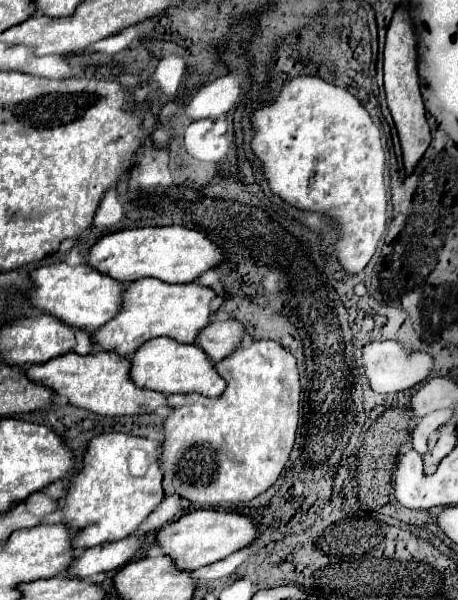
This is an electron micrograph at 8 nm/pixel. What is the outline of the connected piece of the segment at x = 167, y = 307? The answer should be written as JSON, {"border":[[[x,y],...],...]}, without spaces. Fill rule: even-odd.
{"border":[[[137,279],[127,285],[123,291],[123,307],[119,313],[107,321],[103,327],[91,333],[91,341],[101,351],[115,351],[121,357],[135,353],[145,341],[153,337],[169,337],[179,343],[193,343],[199,329],[209,323],[209,301],[215,297],[215,291],[203,285],[169,285],[159,279]]]}

